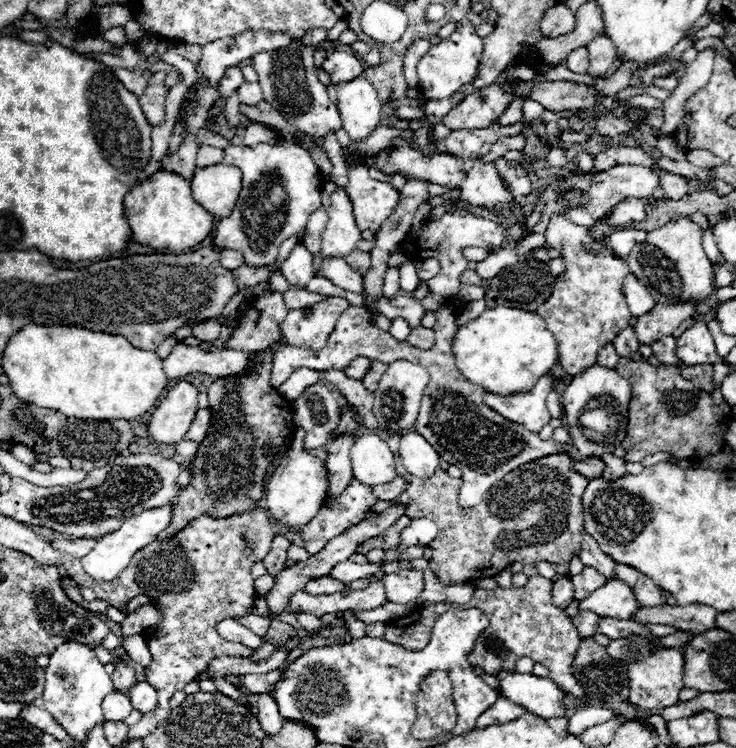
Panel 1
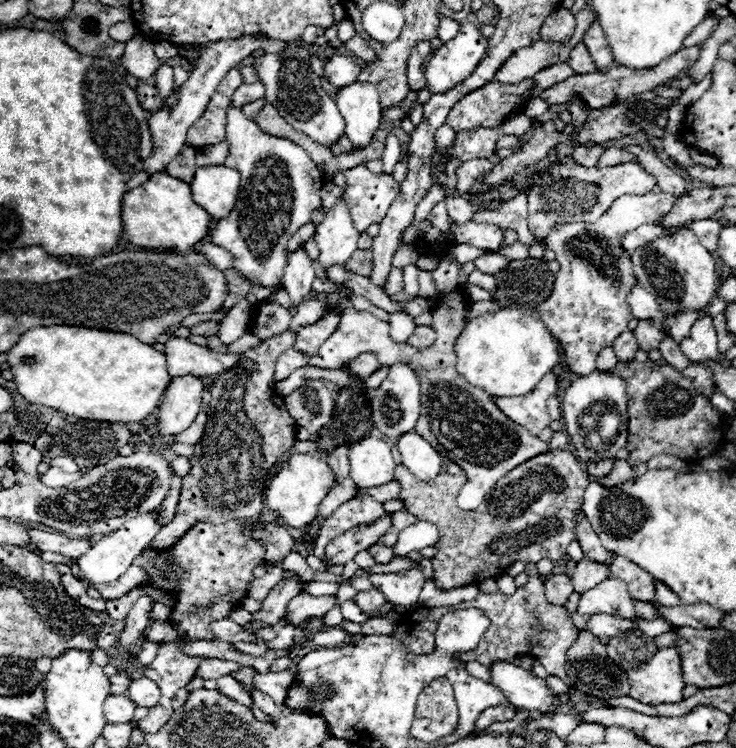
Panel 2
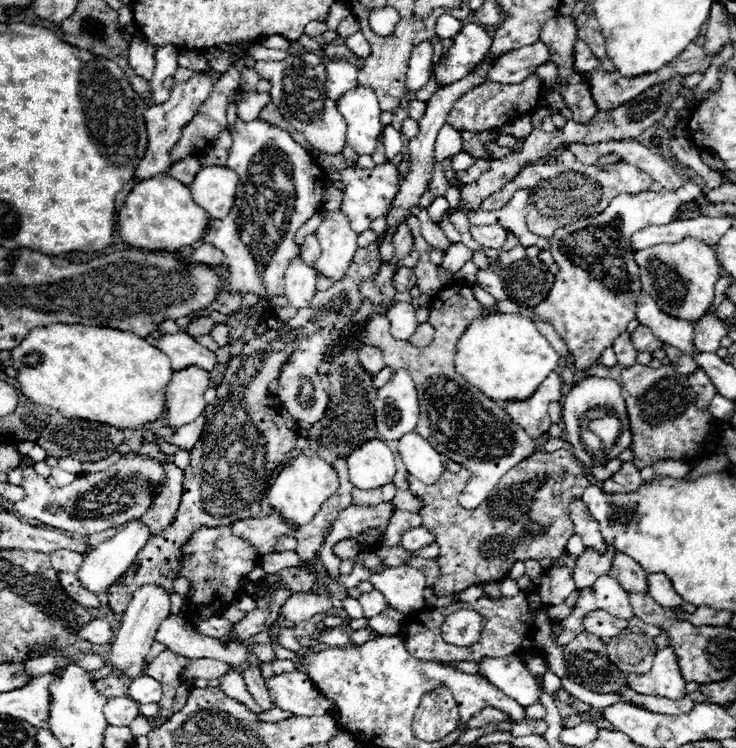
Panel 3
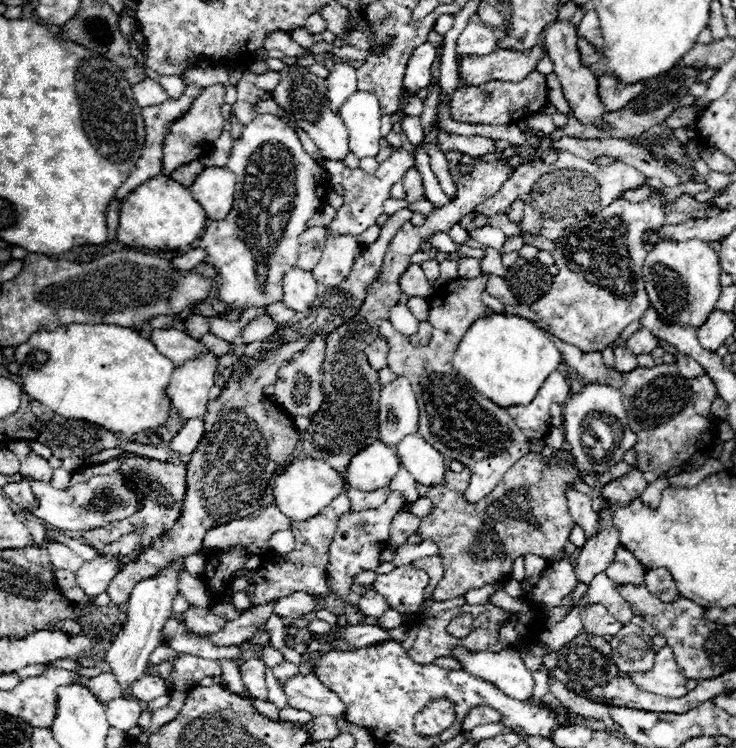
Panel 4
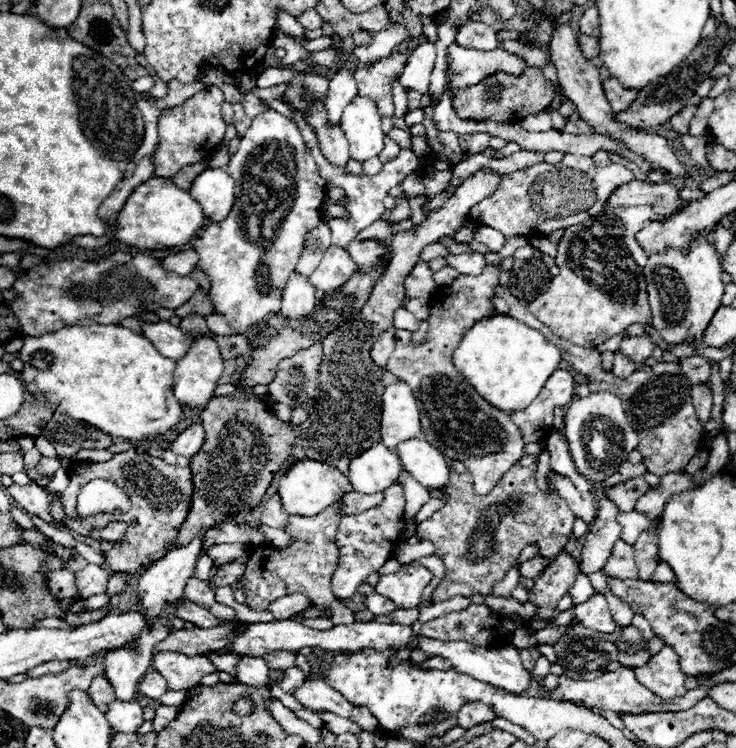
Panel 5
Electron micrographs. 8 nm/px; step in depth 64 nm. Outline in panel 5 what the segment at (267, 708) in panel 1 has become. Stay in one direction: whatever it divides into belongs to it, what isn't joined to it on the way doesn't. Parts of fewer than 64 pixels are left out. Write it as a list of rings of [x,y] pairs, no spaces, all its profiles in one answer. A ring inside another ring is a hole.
[[[240,658],[236,676],[242,684],[264,686],[268,682],[268,666],[262,658]]]

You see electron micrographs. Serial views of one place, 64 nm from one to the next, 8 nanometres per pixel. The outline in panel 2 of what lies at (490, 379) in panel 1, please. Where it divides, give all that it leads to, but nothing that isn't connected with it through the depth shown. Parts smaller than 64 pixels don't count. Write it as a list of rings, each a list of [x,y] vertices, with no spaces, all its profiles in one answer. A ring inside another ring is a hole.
[[[498,310],[482,314],[466,324],[456,342],[456,370],[472,384],[490,396],[524,396],[552,372],[560,362],[556,344],[544,322],[520,310]]]

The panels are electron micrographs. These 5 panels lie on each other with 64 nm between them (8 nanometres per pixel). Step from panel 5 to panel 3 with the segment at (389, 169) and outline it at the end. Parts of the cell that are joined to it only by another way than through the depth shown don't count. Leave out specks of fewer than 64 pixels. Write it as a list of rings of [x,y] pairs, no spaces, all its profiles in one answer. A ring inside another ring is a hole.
[[[400,152],[392,162],[384,162],[374,170],[364,170],[364,168],[358,168],[358,166],[350,166],[350,168],[344,168],[344,170],[328,172],[328,178],[332,182],[342,182],[344,184],[344,200],[342,200],[340,210],[346,214],[346,218],[350,222],[350,228],[356,234],[362,234],[364,230],[368,230],[370,224],[376,218],[386,216],[388,204],[394,200],[394,196],[398,192],[398,184],[400,184],[398,166],[402,162],[408,162],[408,156]]]

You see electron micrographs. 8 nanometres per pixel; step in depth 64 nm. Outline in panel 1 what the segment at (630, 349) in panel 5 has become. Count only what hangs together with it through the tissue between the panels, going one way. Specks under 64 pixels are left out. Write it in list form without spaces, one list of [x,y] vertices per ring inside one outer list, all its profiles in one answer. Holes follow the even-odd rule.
[[[692,302],[682,304],[682,306],[654,306],[654,310],[638,318],[634,326],[638,342],[650,346],[662,336],[670,336],[686,318],[694,314],[692,310],[694,310]]]

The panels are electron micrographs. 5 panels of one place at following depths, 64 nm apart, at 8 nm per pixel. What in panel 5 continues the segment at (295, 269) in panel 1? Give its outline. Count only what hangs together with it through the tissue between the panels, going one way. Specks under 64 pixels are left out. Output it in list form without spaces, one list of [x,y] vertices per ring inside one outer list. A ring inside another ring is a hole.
[[[292,274],[282,294],[282,314],[286,318],[308,318],[316,306],[316,290],[308,278]]]

